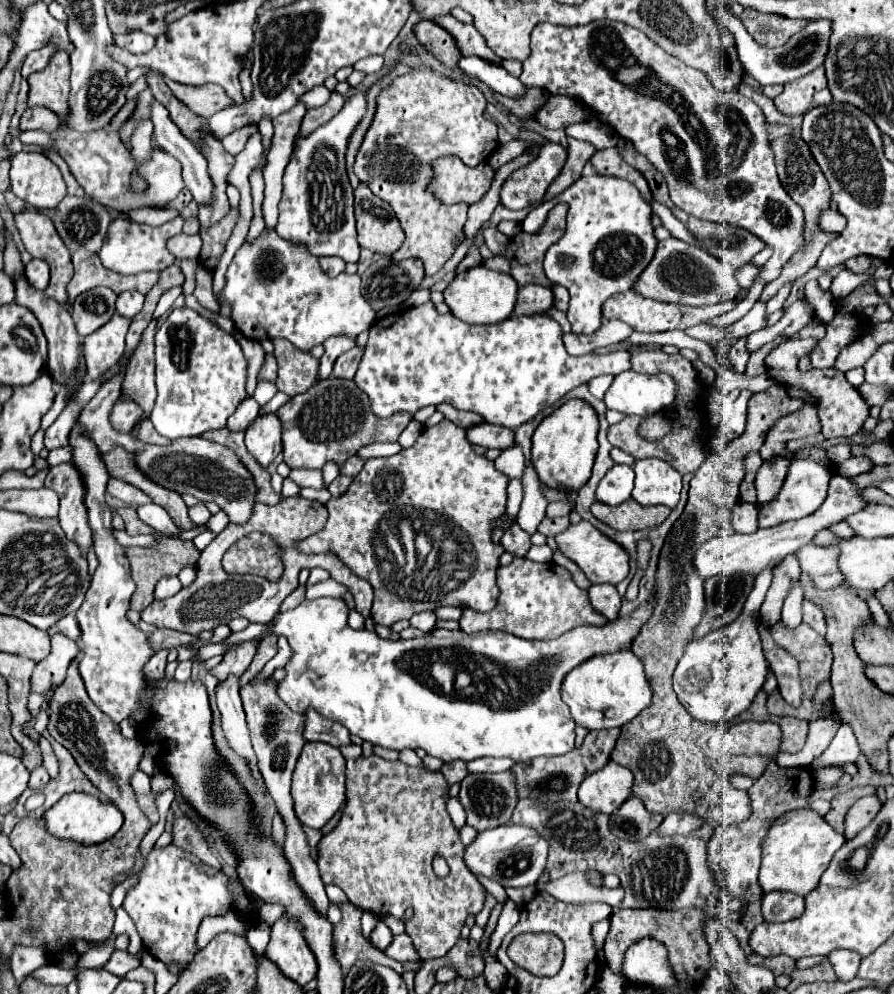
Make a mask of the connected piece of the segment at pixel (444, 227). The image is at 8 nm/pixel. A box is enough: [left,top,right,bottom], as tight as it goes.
[355,69,499,275]

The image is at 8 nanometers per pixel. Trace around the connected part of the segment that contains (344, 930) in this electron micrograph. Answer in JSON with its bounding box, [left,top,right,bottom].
[333,903,419,977]

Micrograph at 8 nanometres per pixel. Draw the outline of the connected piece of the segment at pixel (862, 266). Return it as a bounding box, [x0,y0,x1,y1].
[845,257,871,273]

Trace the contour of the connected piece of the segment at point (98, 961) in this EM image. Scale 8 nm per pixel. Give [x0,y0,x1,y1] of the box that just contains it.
[79,935,115,969]

